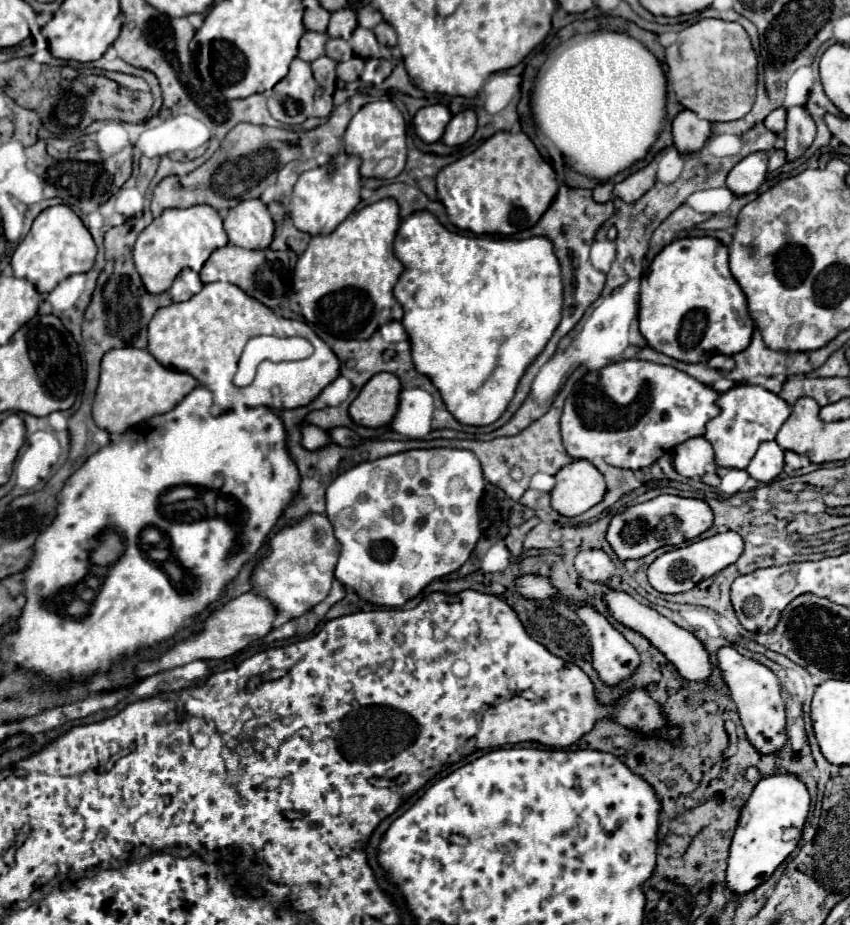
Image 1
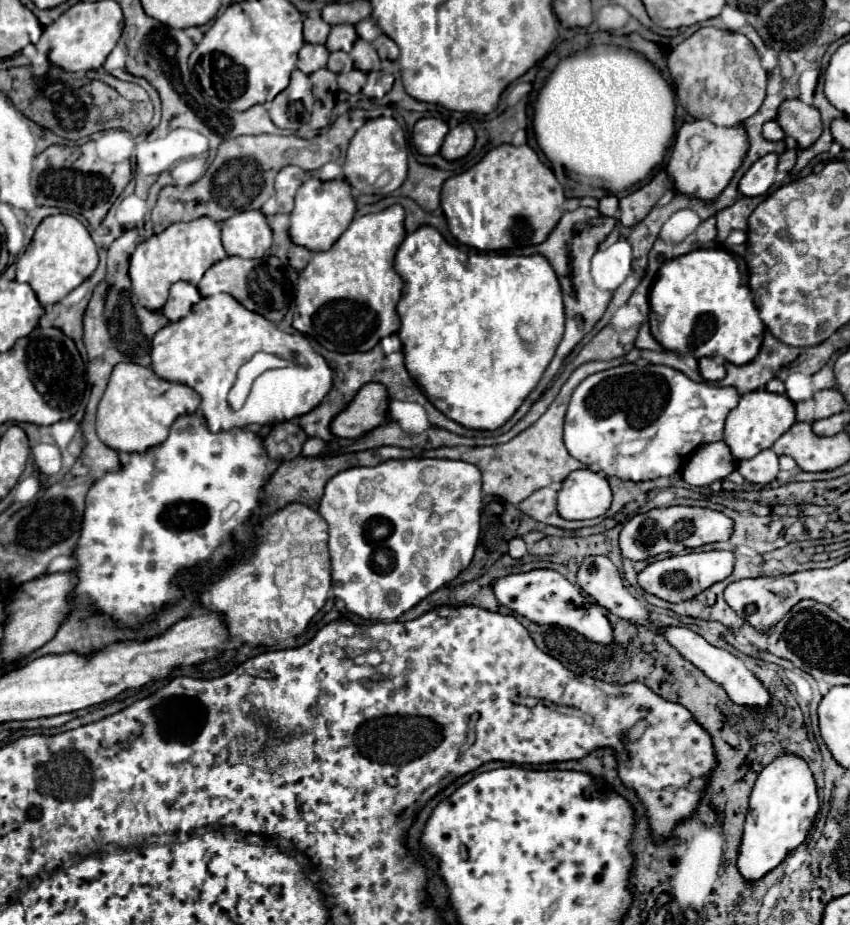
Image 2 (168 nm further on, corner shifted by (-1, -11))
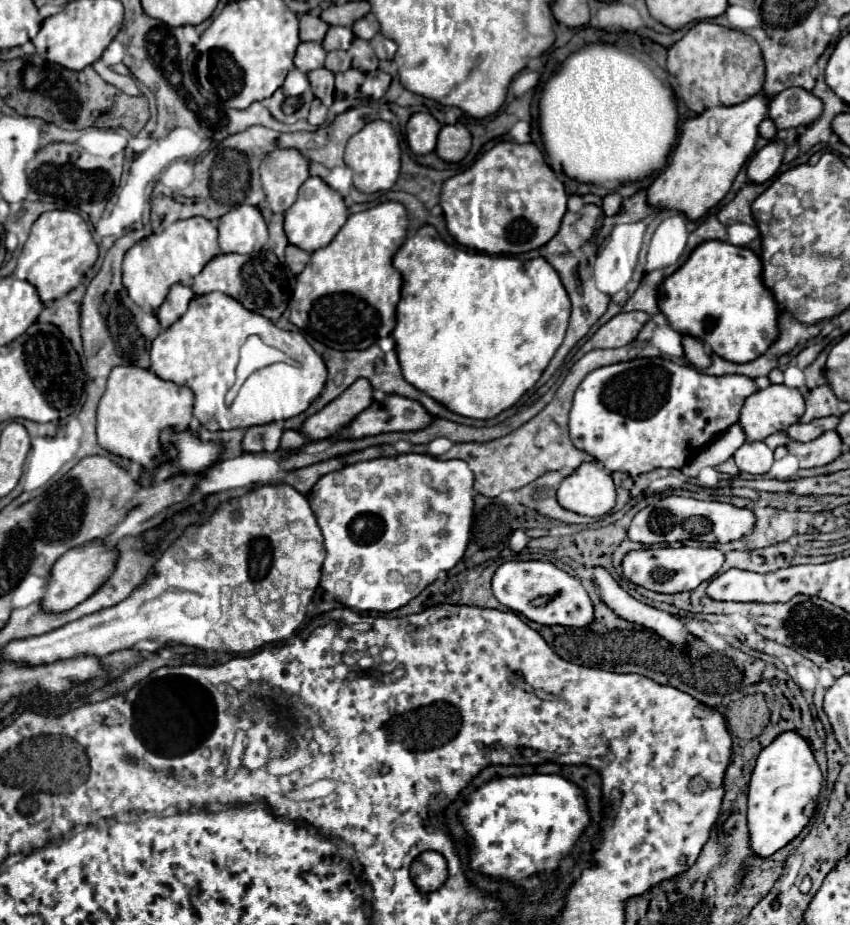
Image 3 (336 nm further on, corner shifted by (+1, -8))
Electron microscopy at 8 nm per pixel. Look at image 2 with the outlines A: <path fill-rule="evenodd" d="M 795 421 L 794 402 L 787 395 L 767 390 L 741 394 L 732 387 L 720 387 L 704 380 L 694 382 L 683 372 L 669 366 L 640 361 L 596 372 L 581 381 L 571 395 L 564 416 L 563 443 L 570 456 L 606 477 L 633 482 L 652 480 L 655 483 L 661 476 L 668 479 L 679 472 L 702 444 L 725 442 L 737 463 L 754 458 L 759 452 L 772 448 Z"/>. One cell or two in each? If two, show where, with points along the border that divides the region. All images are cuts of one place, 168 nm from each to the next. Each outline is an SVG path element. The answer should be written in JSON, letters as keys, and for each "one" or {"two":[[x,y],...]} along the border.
{"A":{"two":[[741,394],[736,404],[726,415],[722,440]]}}

